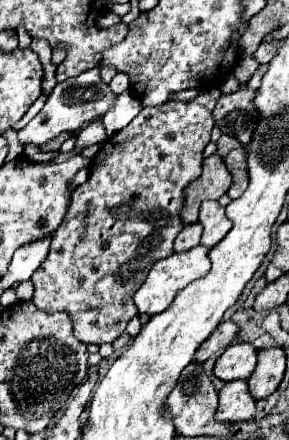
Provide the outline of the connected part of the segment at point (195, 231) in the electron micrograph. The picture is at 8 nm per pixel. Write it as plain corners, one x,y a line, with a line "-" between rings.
190,223
190,225
186,225
180,233
178,233
178,237
176,237
176,241
174,241
174,251
176,253
182,253
182,251
190,251
192,247
196,247
196,245
200,245
200,235
202,235
202,225
200,223

